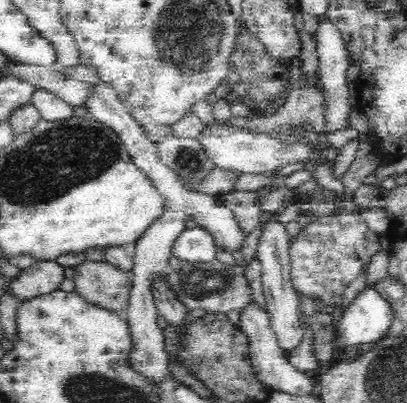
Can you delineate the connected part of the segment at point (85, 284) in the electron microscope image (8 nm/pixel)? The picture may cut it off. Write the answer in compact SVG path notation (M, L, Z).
M85 260L73 266L73 291L85 301L116 313L125 313L129 299L130 272L119 270L106 261Z

